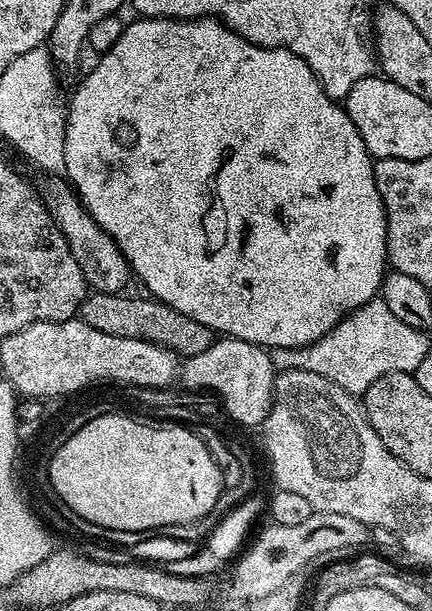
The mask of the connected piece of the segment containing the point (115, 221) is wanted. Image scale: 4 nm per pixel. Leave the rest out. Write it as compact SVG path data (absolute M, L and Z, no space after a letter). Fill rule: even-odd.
M139 17L134 20L136 23L128 22L123 28L121 37L117 37L117 45L113 49L102 52L98 56L99 64L84 77L75 91L71 103L66 108L67 128L65 129L65 175L73 184L82 204L93 218L95 224L109 237L118 247L123 250L127 257L130 270L147 286L146 294L150 298L158 299L160 303L177 309L177 313L185 313L193 321L201 321L213 332L223 337L249 341L253 345L264 349L272 347L307 347L315 343L325 333L337 326L347 315L352 315L357 308L365 305L369 300L380 294L383 277L389 267L387 257L387 214L381 201L381 193L377 193L375 184L375 165L371 154L365 149L365 141L361 141L361 133L357 133L357 125L346 113L346 110L336 100L331 99L323 88L323 82L316 77L313 69L297 53L286 51L283 47L259 47L251 43L245 37L241 37L236 31L230 31L222 21L215 17L204 17L201 19L149 19Z

